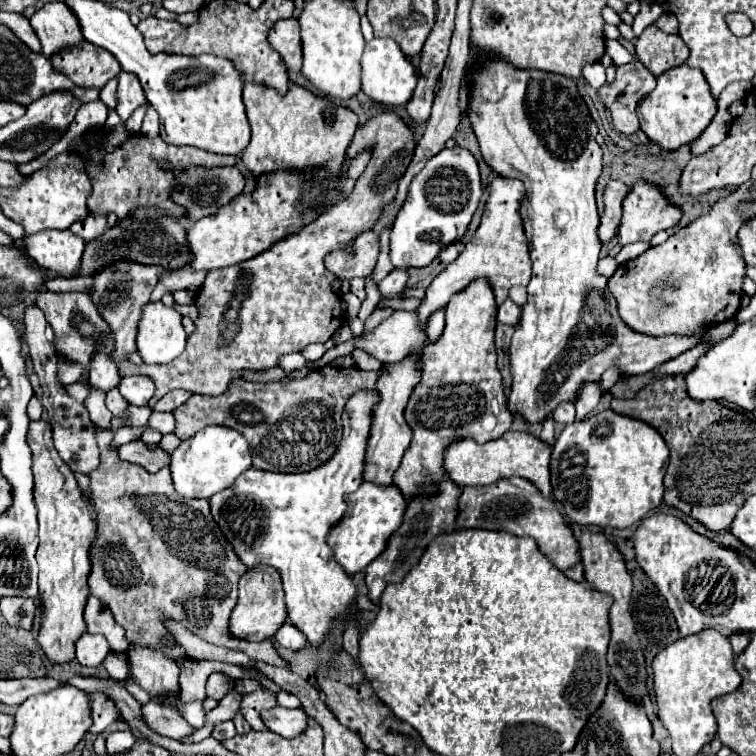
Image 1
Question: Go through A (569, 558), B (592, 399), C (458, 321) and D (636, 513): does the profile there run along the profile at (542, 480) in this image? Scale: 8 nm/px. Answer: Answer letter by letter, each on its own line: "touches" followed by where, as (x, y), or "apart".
A: touches (512, 477)
B: apart
C: touches (471, 439)
D: touches (550, 473)

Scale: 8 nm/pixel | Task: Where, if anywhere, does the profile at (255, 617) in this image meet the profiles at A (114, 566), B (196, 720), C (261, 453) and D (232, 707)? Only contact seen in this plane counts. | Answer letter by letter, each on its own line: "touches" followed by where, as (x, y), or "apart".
A: touches (235, 606)
B: apart
C: apart
D: apart

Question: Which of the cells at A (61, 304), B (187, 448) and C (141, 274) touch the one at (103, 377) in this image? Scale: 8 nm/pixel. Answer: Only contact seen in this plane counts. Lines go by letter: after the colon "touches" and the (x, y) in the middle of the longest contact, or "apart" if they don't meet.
A: touches (95, 352)
B: apart
C: touches (112, 359)

